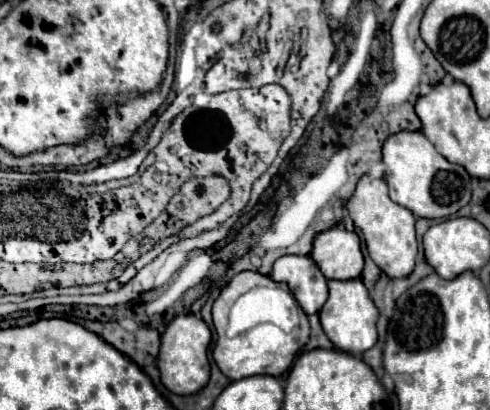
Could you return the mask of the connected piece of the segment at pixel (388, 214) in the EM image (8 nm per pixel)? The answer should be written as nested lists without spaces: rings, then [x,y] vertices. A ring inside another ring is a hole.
[[[362,175],[354,195],[346,201],[346,209],[354,221],[354,225],[362,231],[368,255],[372,261],[388,275],[388,277],[408,277],[414,269],[418,243],[414,235],[414,215],[396,205],[388,197],[388,187],[384,179],[374,179],[370,175]]]

